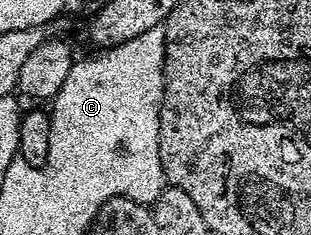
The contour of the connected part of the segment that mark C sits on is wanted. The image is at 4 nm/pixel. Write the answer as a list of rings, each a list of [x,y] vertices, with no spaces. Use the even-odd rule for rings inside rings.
[[[158,26],[154,29],[146,29],[146,33],[134,37],[130,41],[115,44],[96,54],[100,55],[94,56],[93,59],[77,58],[73,62],[70,77],[66,77],[62,89],[55,99],[51,100],[52,132],[48,142],[48,156],[52,159],[52,167],[56,167],[56,175],[68,175],[68,179],[72,179],[72,187],[76,187],[76,179],[80,179],[80,191],[88,191],[88,195],[80,195],[80,199],[84,199],[84,203],[88,203],[88,211],[92,211],[92,207],[102,206],[106,200],[112,199],[115,195],[124,195],[127,199],[137,199],[139,203],[152,203],[166,187],[162,161],[158,153],[160,104],[164,101],[164,28]]]

